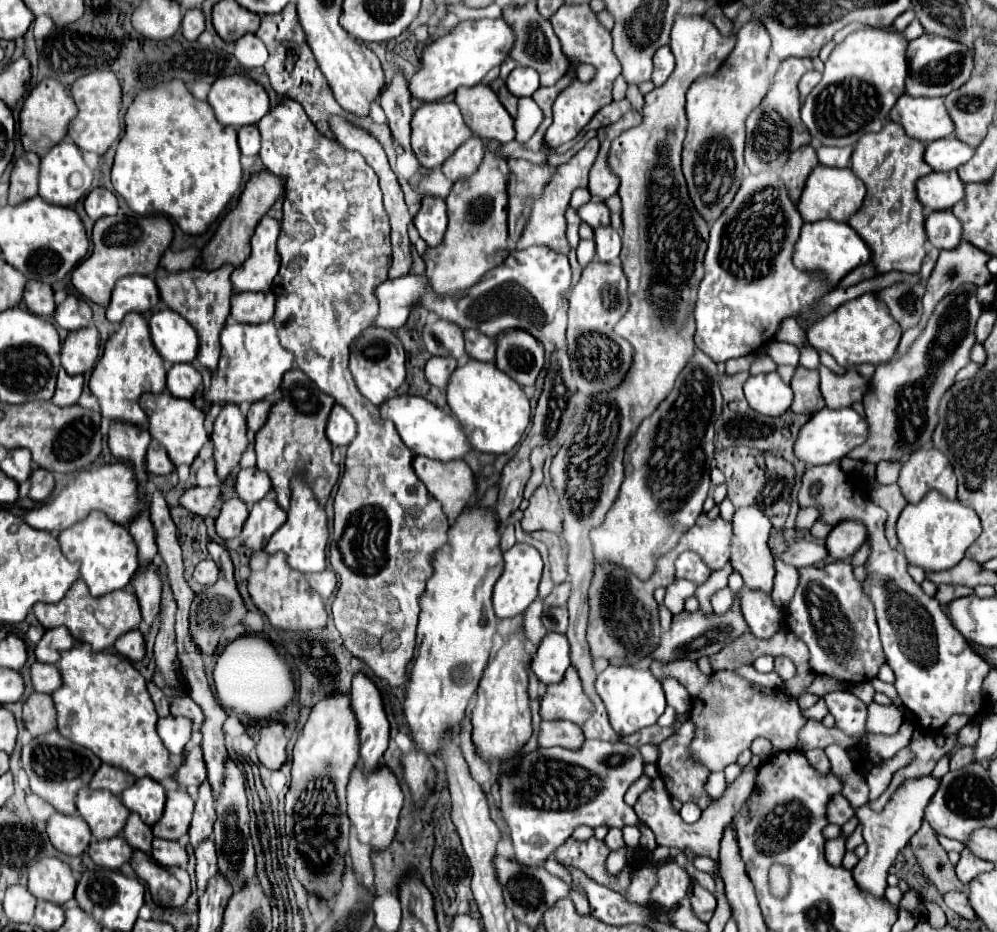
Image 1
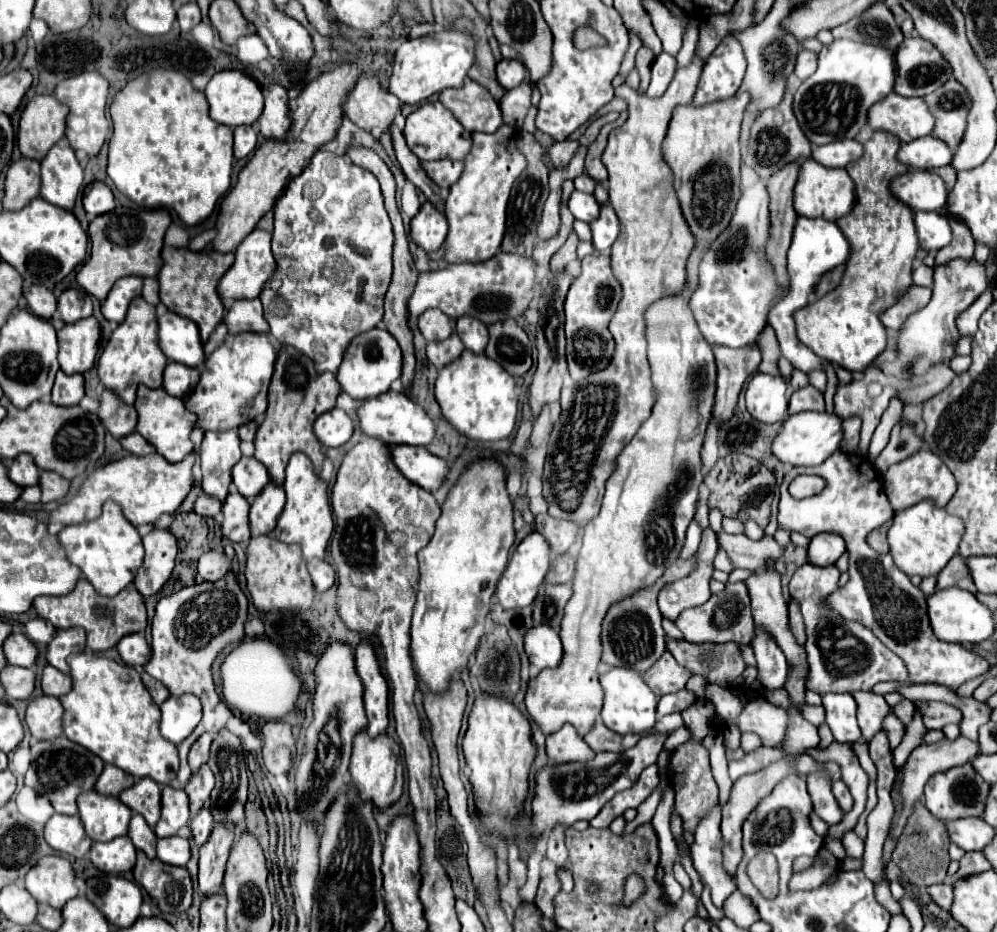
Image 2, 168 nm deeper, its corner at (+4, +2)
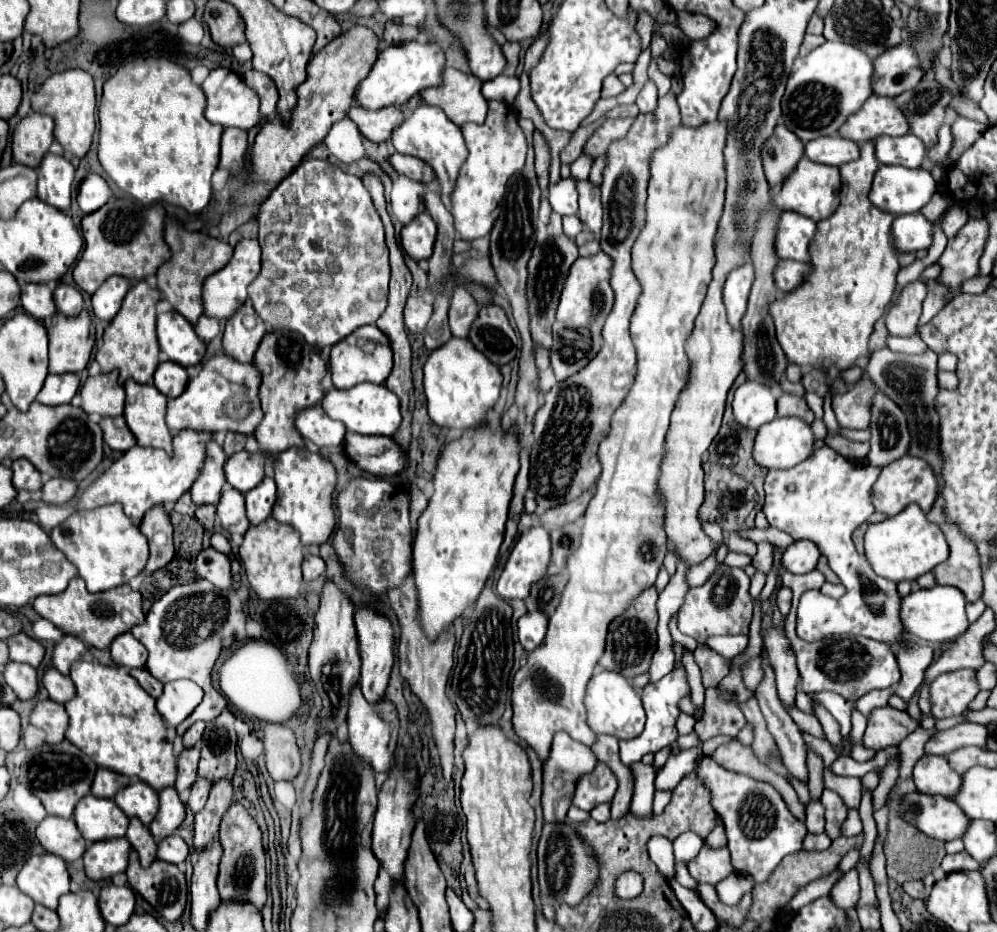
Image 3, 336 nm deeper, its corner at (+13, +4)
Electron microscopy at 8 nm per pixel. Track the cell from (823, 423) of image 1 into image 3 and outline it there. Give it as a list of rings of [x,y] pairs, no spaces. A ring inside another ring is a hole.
[[[775,418],[761,426],[753,446],[753,458],[763,468],[793,468],[813,454],[815,434],[801,418]]]

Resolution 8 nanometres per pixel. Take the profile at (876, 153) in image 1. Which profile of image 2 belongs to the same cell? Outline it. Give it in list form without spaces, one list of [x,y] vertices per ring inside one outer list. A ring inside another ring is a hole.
[[[874,132],[864,144],[864,156],[846,166],[856,184],[856,204],[852,212],[836,220],[836,224],[850,242],[850,262],[846,262],[842,282],[830,292],[834,296],[826,294],[794,314],[798,340],[812,348],[820,358],[850,372],[866,370],[888,344],[886,328],[878,314],[870,310],[870,304],[876,298],[896,302],[912,286],[912,260],[918,250],[914,214],[888,190],[890,180],[908,170],[896,160],[898,148],[900,140],[896,136]]]

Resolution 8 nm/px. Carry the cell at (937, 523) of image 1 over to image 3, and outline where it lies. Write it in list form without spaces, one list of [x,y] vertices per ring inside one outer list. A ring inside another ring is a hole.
[[[909,504],[897,516],[869,526],[865,534],[865,556],[879,576],[901,582],[915,580],[917,576],[931,572],[933,566],[941,564],[949,556],[949,546],[941,528],[931,522],[917,504]]]

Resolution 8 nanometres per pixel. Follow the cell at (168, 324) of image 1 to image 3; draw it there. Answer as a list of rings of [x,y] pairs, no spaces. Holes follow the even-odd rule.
[[[177,312],[157,316],[157,338],[169,360],[185,368],[199,364],[205,354],[205,344],[197,338],[193,326]]]

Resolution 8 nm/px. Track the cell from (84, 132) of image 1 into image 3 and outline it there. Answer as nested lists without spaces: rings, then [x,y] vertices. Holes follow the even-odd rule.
[[[65,70],[49,76],[31,98],[33,110],[53,116],[55,140],[63,146],[63,150],[69,150],[79,158],[83,158],[91,148],[91,140],[95,132],[95,106],[97,100],[95,100],[93,76],[87,74],[85,70]]]

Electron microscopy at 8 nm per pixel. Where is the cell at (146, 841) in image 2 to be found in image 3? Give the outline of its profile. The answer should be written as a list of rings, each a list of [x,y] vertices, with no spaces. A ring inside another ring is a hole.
[[[131,818],[125,836],[127,836],[127,840],[131,842],[131,846],[139,852],[141,866],[147,868],[147,866],[155,860],[155,852],[157,852],[157,844],[155,844],[155,838],[151,836],[149,828],[143,826],[141,820]]]

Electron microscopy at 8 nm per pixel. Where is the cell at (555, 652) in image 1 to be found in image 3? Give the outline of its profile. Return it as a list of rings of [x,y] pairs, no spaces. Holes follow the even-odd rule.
[[[527,612],[517,622],[519,628],[519,642],[527,652],[539,648],[547,634],[547,616],[543,612]]]

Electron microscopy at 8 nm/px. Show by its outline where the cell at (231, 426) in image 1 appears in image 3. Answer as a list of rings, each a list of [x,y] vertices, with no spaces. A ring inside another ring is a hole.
[[[215,440],[207,442],[205,450],[205,462],[201,468],[199,478],[195,480],[191,492],[191,498],[197,506],[201,504],[217,504],[221,496],[221,488],[225,484],[225,474],[223,474],[223,464],[227,460],[227,454],[223,452],[221,444]]]

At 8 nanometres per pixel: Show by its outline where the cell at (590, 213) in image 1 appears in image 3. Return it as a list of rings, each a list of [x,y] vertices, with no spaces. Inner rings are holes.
[[[559,180],[555,186],[549,186],[549,202],[553,212],[561,216],[577,214],[577,188],[575,180]]]

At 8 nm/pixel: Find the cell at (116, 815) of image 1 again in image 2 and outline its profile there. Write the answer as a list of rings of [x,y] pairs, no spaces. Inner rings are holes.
[[[90,790],[78,796],[78,810],[86,834],[94,842],[108,842],[110,838],[118,838],[128,832],[132,812],[124,802],[120,802],[120,798],[110,798]]]

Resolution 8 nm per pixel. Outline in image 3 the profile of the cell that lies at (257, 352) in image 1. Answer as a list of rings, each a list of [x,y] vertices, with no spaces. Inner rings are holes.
[[[217,352],[207,362],[201,364],[201,370],[195,378],[189,380],[185,392],[167,402],[167,426],[171,434],[181,430],[201,430],[201,432],[241,432],[253,434],[255,426],[261,422],[259,406],[259,386],[261,372],[249,362],[243,364],[225,352]]]

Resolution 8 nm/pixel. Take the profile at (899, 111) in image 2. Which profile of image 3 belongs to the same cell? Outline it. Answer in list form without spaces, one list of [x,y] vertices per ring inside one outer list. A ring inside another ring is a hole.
[[[869,96],[861,110],[857,110],[841,126],[841,136],[857,144],[873,140],[877,136],[905,136],[909,132],[909,122],[897,108],[893,98]]]

